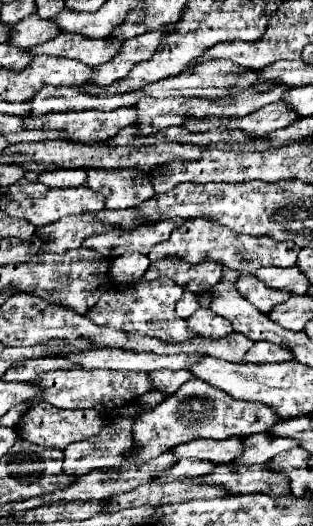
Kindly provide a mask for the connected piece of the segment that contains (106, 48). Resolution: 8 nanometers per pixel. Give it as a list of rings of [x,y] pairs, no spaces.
[[[61,33],[57,39],[45,41],[37,47],[29,49],[29,55],[57,55],[57,57],[69,57],[75,61],[81,61],[89,67],[97,67],[109,59],[121,49],[121,43],[109,39],[85,39],[83,35],[73,33]]]

